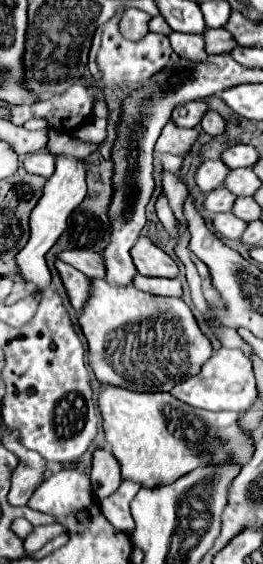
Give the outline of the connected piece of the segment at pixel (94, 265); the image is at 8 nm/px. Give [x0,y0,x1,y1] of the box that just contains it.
[59,250,105,278]

